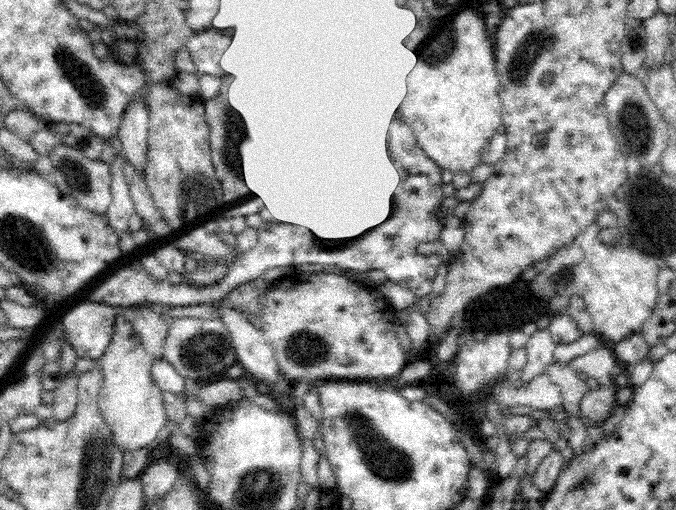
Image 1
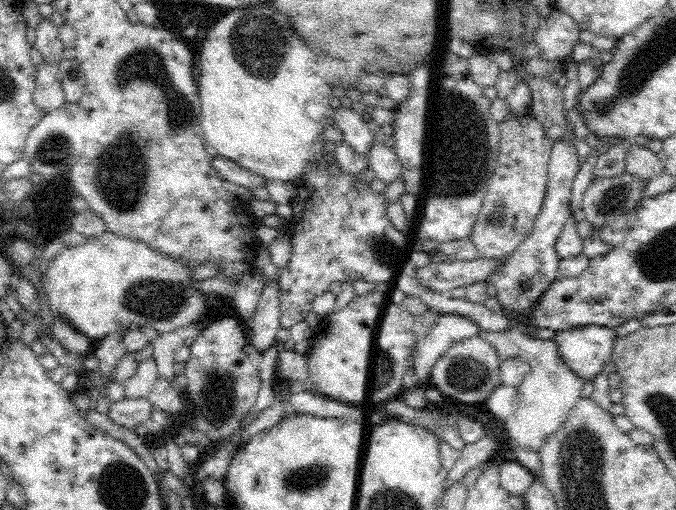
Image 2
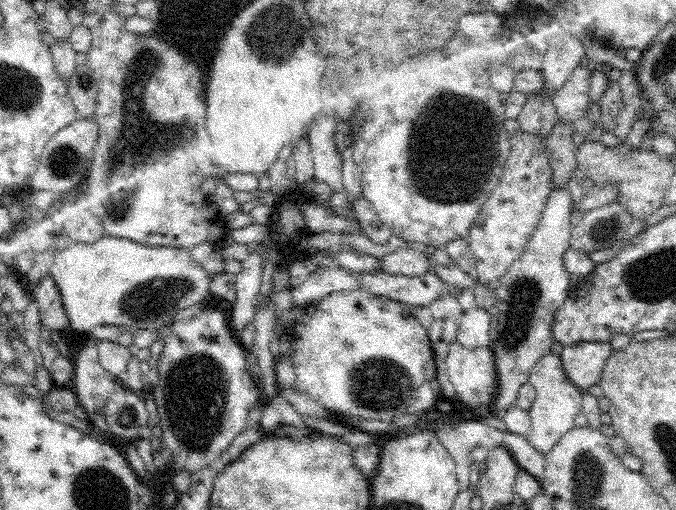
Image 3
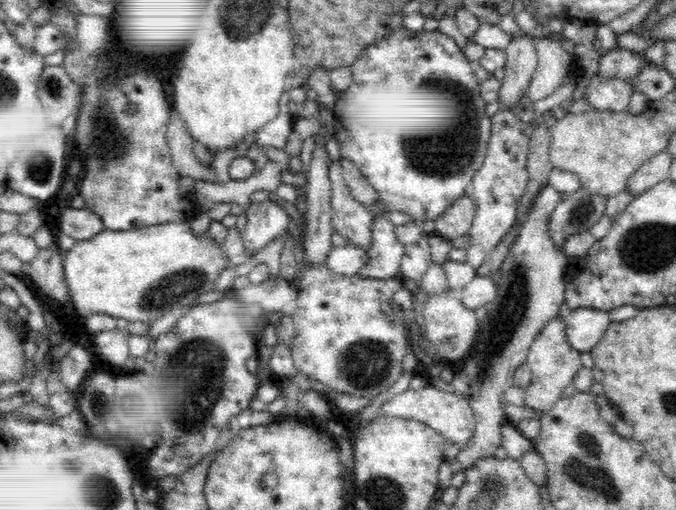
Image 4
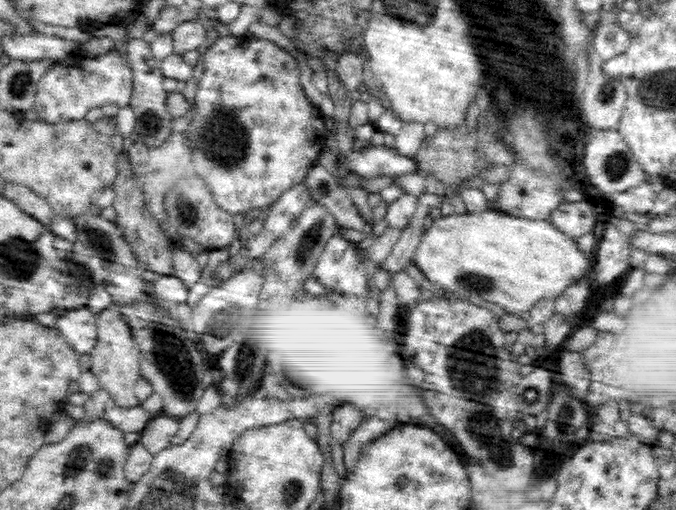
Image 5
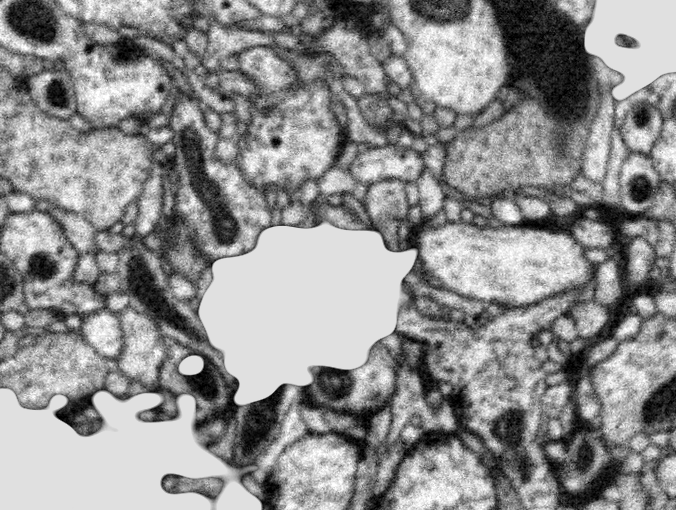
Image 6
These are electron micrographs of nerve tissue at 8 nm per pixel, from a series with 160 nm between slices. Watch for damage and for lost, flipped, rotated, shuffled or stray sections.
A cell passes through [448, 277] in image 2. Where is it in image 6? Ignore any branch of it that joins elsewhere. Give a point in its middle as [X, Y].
[498, 386]

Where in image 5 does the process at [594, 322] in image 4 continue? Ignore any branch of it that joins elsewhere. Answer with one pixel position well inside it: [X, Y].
[79, 326]

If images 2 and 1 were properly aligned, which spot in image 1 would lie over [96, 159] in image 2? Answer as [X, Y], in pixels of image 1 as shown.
[603, 152]

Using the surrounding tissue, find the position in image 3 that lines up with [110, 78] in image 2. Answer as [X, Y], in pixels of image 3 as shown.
[122, 73]

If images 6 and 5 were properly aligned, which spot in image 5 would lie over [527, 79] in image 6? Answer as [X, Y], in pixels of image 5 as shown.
[495, 72]

